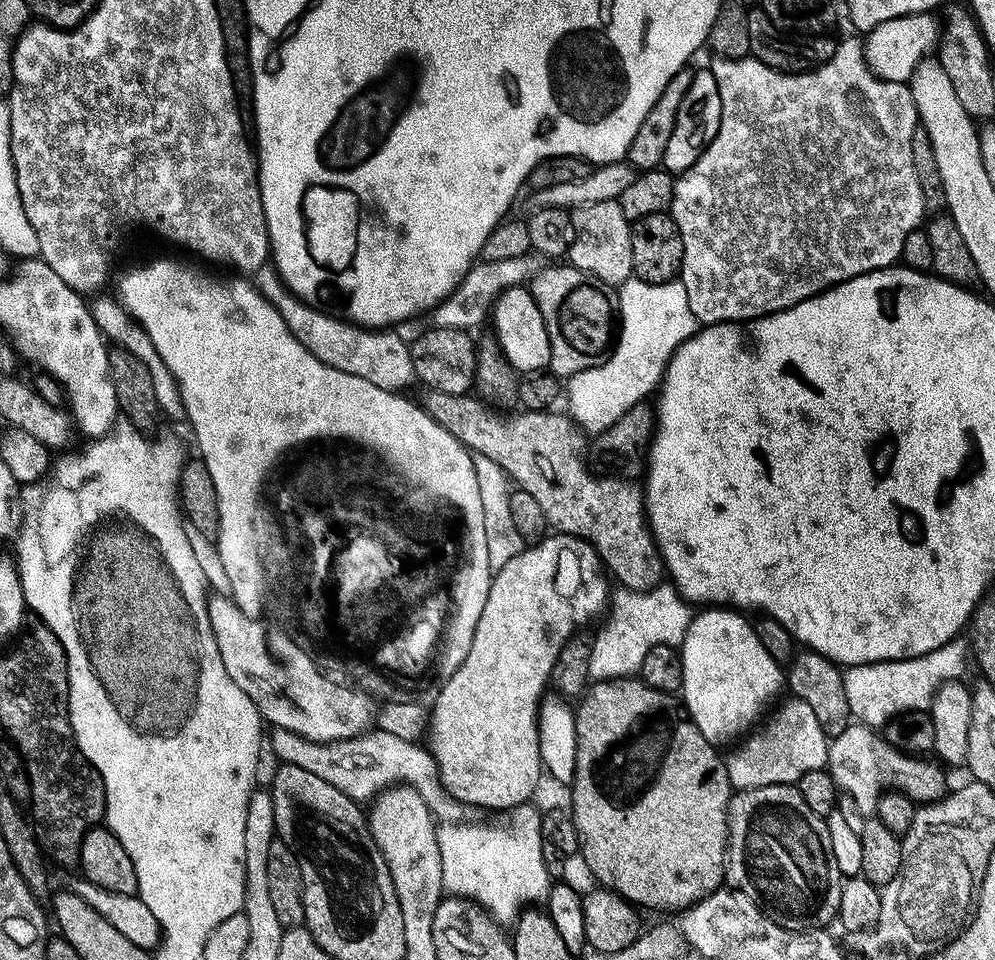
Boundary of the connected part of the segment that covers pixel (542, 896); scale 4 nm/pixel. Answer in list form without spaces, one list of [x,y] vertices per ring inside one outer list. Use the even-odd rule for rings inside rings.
[[[524,806],[513,816],[516,816],[512,820],[516,827],[513,832],[492,828],[488,820],[452,818],[437,821],[432,826],[434,846],[442,861],[445,893],[479,904],[501,926],[511,925],[529,906],[547,901],[550,887],[550,877],[542,858],[538,812],[532,806]]]

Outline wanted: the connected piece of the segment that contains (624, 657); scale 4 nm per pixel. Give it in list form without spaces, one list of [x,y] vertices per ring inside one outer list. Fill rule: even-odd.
[[[668,582],[657,584],[649,592],[631,592],[623,587],[616,591],[610,596],[604,629],[591,641],[589,674],[593,681],[631,677],[639,673],[646,654],[654,646],[683,645],[688,623],[694,615],[684,597]]]

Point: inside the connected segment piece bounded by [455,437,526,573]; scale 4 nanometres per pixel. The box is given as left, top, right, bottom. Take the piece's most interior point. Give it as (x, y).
(503, 542)

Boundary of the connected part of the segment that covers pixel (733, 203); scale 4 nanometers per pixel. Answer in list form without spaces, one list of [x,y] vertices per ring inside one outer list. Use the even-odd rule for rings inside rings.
[[[841,39],[837,43],[834,58],[806,72],[779,72],[777,68],[766,66],[751,55],[740,59],[713,60],[710,71],[714,74],[714,82],[718,82],[718,94],[722,98],[718,134],[714,134],[710,146],[706,146],[694,166],[675,177],[674,198],[670,209],[670,215],[682,234],[684,247],[678,279],[686,286],[686,298],[690,298],[690,310],[694,318],[704,326],[757,320],[760,316],[781,312],[798,302],[818,296],[844,280],[879,268],[893,267],[901,259],[906,236],[919,229],[926,216],[922,190],[918,186],[918,174],[914,174],[914,158],[910,150],[910,142],[918,127],[911,87],[907,83],[886,81],[876,76],[868,68],[864,45],[860,40]]]

